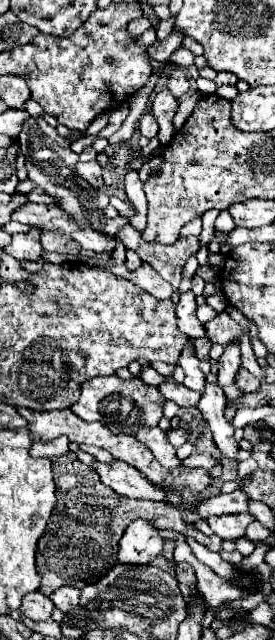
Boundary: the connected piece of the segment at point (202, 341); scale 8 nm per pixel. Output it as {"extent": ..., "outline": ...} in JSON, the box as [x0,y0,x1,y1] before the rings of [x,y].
{"extent":[194,338,212,360],"outline":[[[194,338],[196,356],[198,356],[200,360],[208,360],[208,358],[210,358],[210,356],[208,356],[208,352],[210,352],[210,346],[212,346],[212,342],[210,342],[208,338]]]}

